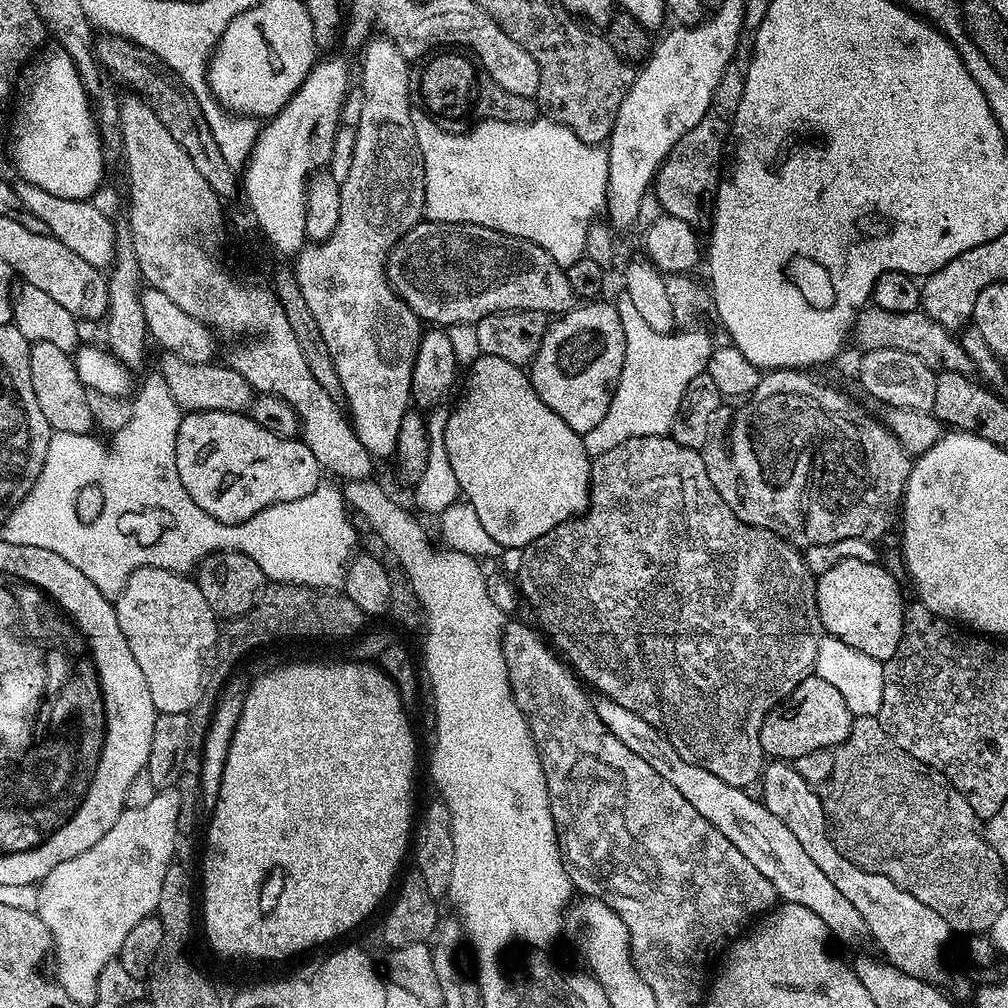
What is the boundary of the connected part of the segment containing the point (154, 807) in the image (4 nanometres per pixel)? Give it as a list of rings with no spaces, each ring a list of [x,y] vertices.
[[[170,787],[157,791],[146,806],[125,808],[118,822],[114,822],[114,826],[106,830],[106,835],[90,846],[90,850],[78,854],[78,858],[70,858],[70,862],[62,862],[62,866],[54,866],[54,870],[50,870],[38,885],[36,911],[50,930],[54,956],[56,952],[54,979],[81,1006],[95,1005],[98,974],[111,960],[119,957],[122,942],[134,925],[155,913],[162,894],[162,882],[166,882],[166,870],[174,863],[175,856],[172,855],[178,841],[179,805],[179,791]]]

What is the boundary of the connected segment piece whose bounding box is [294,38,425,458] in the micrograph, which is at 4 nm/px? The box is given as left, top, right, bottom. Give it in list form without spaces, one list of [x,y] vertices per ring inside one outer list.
[[[379,39],[365,46],[364,61],[360,64],[364,71],[360,76],[364,101],[360,104],[360,121],[354,124],[354,162],[350,162],[350,174],[346,174],[340,184],[342,214],[338,226],[334,226],[330,238],[320,244],[309,243],[294,260],[296,281],[302,290],[302,298],[306,298],[306,306],[310,306],[310,314],[314,314],[314,322],[318,322],[318,330],[322,330],[326,350],[330,350],[352,428],[373,458],[391,457],[396,451],[398,429],[402,426],[402,418],[410,411],[414,362],[422,335],[420,317],[392,289],[386,265],[394,245],[425,219],[424,158],[416,137],[417,121],[412,120],[414,80],[408,77],[410,62],[393,40]]]

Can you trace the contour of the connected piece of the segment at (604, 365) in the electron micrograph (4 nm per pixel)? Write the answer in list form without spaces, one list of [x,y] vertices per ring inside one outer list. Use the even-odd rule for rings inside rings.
[[[581,303],[571,312],[553,319],[530,365],[530,379],[538,398],[542,398],[570,430],[581,434],[594,430],[594,426],[606,418],[612,391],[620,381],[622,362],[626,358],[626,338],[615,303],[598,303]]]

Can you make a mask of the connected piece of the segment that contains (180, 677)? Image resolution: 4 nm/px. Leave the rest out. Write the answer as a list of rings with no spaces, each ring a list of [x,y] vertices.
[[[139,568],[134,570],[134,574],[130,574],[122,594],[116,597],[114,603],[118,614],[118,626],[122,626],[122,634],[126,634],[130,654],[134,654],[134,659],[142,669],[157,713],[187,713],[200,697],[206,675],[204,655],[207,652],[209,655],[215,649],[218,639],[216,611],[210,606],[210,602],[206,602],[206,598],[202,598],[202,590],[198,590],[195,579],[161,568]]]

